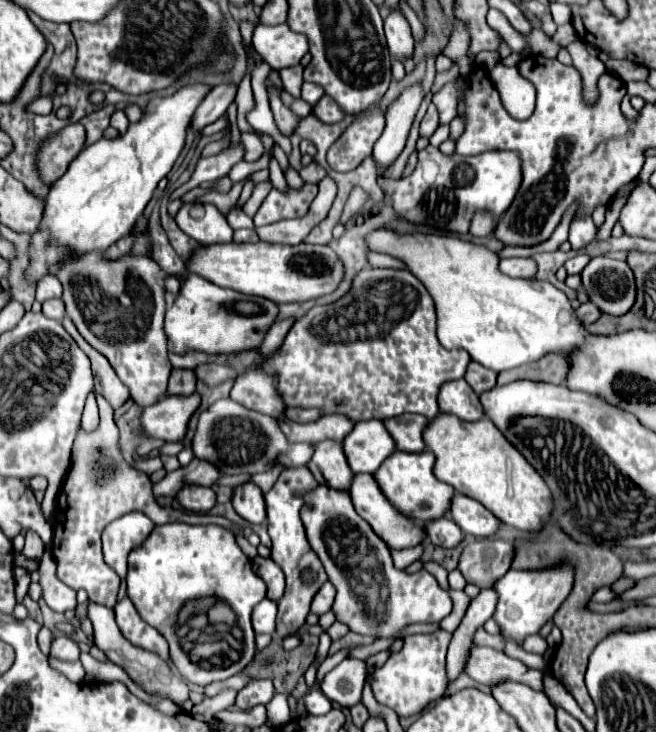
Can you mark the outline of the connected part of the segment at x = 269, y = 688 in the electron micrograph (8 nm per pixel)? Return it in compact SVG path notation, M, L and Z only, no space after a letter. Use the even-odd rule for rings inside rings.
M252 680L250 684L246 684L238 696L236 696L236 706L240 710L250 710L258 704L268 704L274 696L274 686L270 680Z

